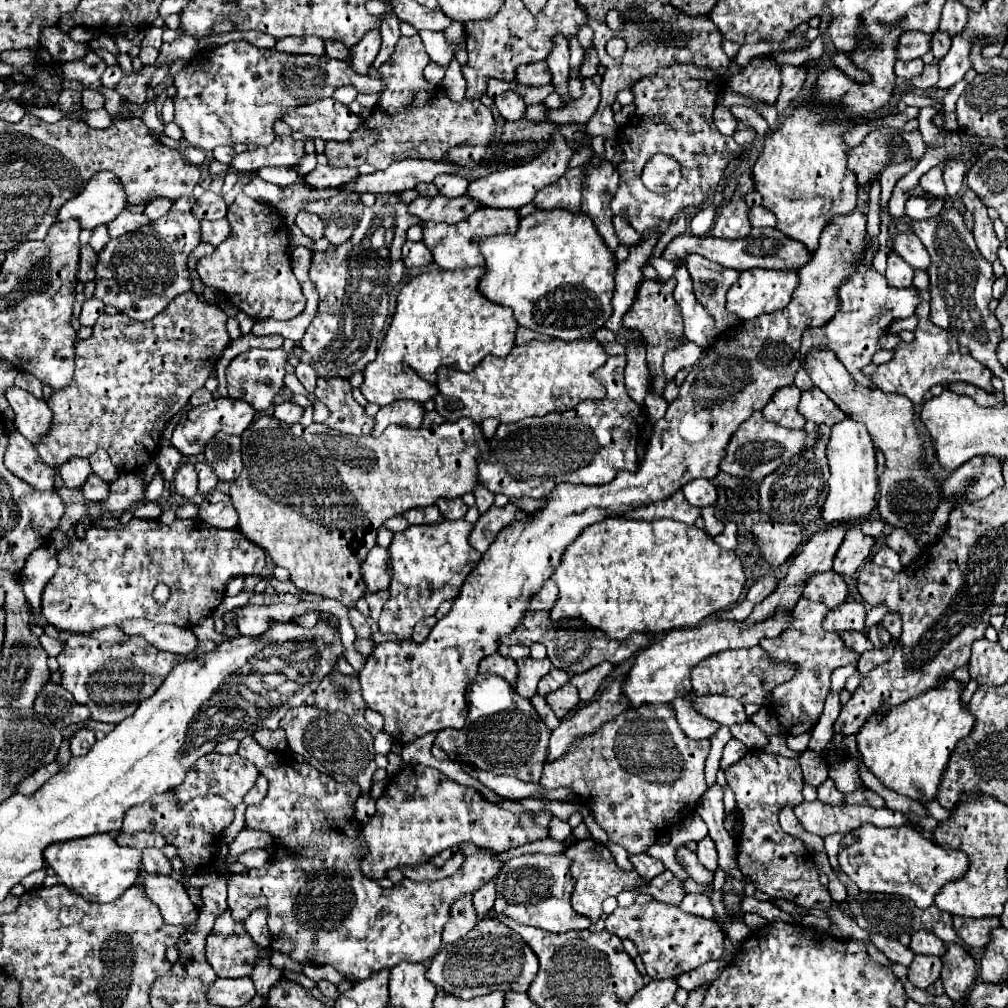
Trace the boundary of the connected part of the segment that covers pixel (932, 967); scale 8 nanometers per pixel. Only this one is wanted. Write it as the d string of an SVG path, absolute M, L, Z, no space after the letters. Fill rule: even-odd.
M914 956L910 968L908 968L908 980L916 986L926 990L932 982L940 978L942 960L936 956Z

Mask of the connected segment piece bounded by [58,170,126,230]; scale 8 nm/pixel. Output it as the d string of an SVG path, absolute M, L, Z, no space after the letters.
M104 170L96 172L86 188L76 196L70 198L58 214L58 220L78 218L82 228L94 230L98 224L108 224L116 214L126 208L126 194L120 186L116 174Z

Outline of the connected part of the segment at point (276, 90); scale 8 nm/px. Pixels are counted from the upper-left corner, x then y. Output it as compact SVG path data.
M230 42L200 50L184 70L174 76L174 86L178 90L174 98L174 122L184 132L184 138L202 150L234 144L268 146L274 138L272 126L280 120L284 110L324 100L346 84L362 94L380 94L384 86L378 78L354 72L346 60L328 56L288 56L286 52L256 48L248 42Z

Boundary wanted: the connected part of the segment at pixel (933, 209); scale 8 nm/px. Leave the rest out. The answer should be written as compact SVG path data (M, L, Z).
M910 196L906 202L906 216L910 216L912 220L926 220L940 214L940 210L944 210L944 204L946 204L944 198Z

